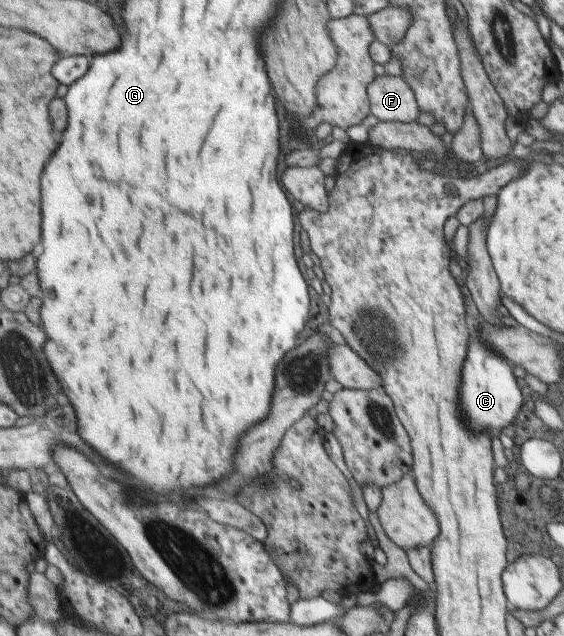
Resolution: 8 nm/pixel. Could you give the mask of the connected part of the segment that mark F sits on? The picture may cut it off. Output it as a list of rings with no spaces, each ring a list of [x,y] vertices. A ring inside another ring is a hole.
[[[402,75],[375,77],[366,97],[372,115],[378,122],[416,122],[419,110],[411,87]]]

